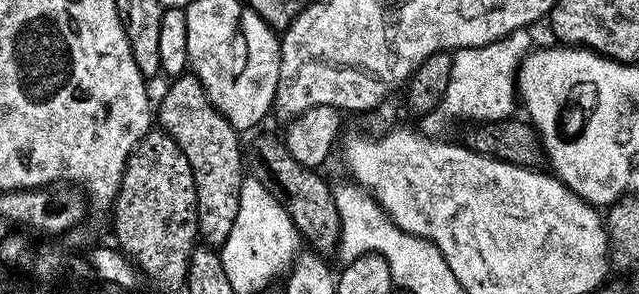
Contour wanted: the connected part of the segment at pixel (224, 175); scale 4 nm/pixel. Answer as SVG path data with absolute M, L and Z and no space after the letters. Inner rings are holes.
M185 73L171 80L168 92L158 99L158 127L165 131L182 149L196 182L196 212L200 229L199 238L209 247L224 246L234 217L238 217L238 201L246 178L246 163L240 152L241 136L226 121L222 112L212 106L210 97L198 76Z

